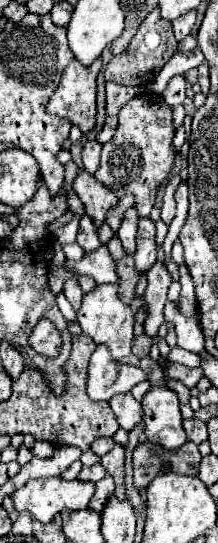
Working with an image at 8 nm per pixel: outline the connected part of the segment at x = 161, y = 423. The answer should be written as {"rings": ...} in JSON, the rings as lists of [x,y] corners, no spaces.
{"rings":[[[152,387],[144,399],[144,427],[146,439],[164,449],[182,447],[188,439],[182,429],[182,415],[178,397],[168,387]]]}

